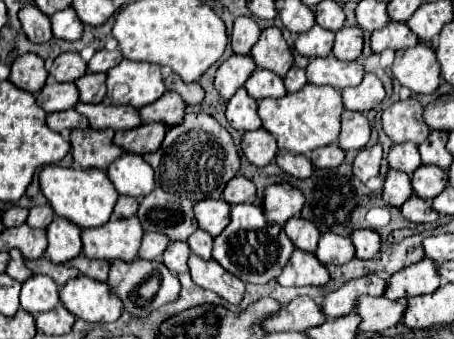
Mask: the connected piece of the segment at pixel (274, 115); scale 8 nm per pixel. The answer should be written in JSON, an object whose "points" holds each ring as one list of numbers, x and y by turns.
{"points":[[306,85,298,93,286,93,280,99,258,101,258,115,262,119,262,127,276,137,278,147,302,155,318,147,330,145,338,139,342,111,342,95,336,87,330,85]]}

